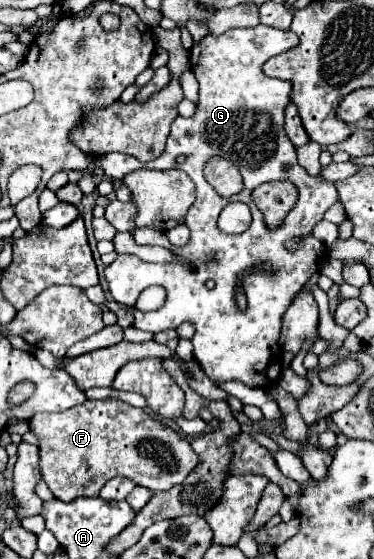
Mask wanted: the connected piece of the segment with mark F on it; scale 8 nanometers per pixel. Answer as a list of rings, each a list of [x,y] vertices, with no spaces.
[[[118,398],[104,400],[86,400],[84,404],[70,408],[64,414],[36,414],[30,420],[30,430],[40,440],[40,472],[48,488],[56,498],[70,502],[80,496],[98,496],[100,488],[114,476],[126,476],[134,480],[138,486],[150,488],[154,492],[170,490],[180,484],[192,468],[198,464],[198,456],[194,454],[190,442],[182,438],[172,428],[164,426],[160,420],[152,418],[142,408],[134,408],[128,402]]]

